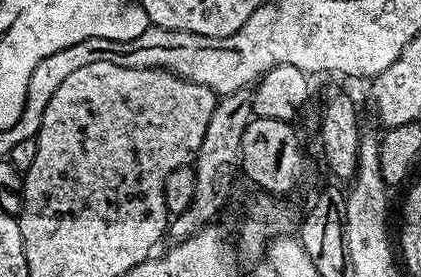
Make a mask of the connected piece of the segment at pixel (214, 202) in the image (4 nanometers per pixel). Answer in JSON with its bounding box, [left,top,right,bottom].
[166,89,255,244]

